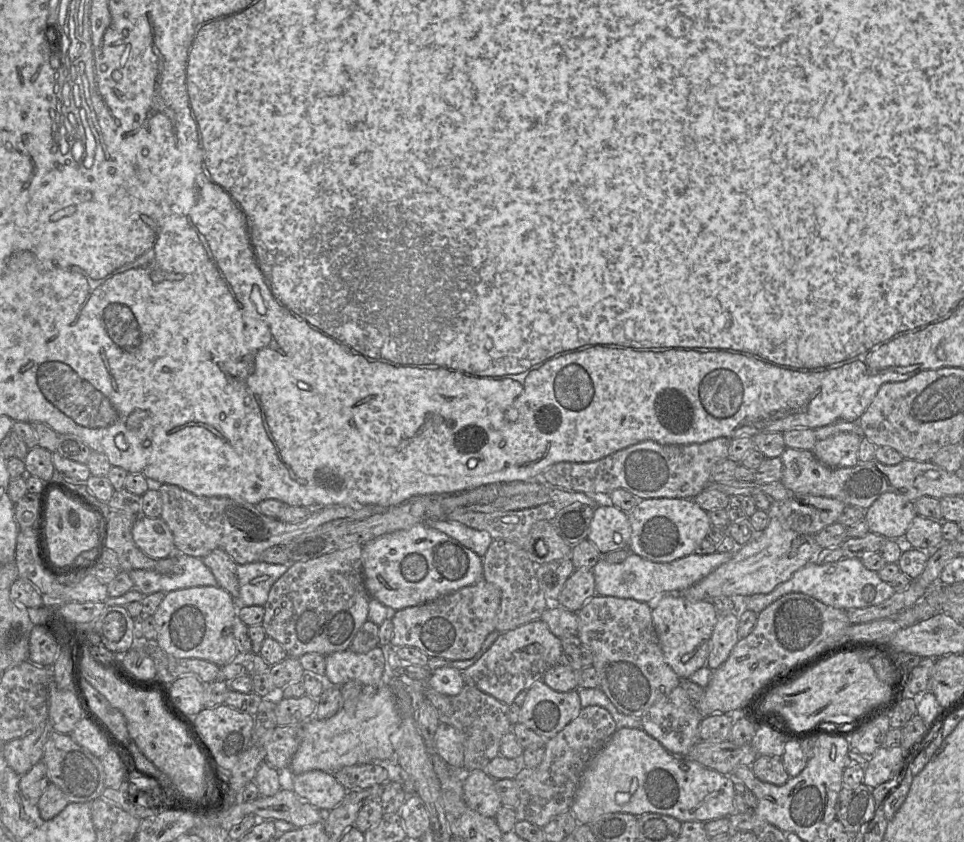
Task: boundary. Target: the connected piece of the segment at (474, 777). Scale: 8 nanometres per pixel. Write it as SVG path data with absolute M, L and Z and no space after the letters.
M485 770L466 772L463 790L468 807L483 816L495 818L502 803L495 780Z

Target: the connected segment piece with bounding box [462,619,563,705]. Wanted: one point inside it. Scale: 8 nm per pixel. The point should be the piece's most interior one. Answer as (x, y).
(518, 658)

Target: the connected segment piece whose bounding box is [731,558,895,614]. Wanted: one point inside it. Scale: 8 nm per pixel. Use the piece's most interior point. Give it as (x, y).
(847, 584)

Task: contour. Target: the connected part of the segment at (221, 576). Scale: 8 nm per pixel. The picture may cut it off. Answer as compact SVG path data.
M214 549L203 557L202 561L215 576L218 586L226 590L237 602L239 590L238 564L221 549Z

